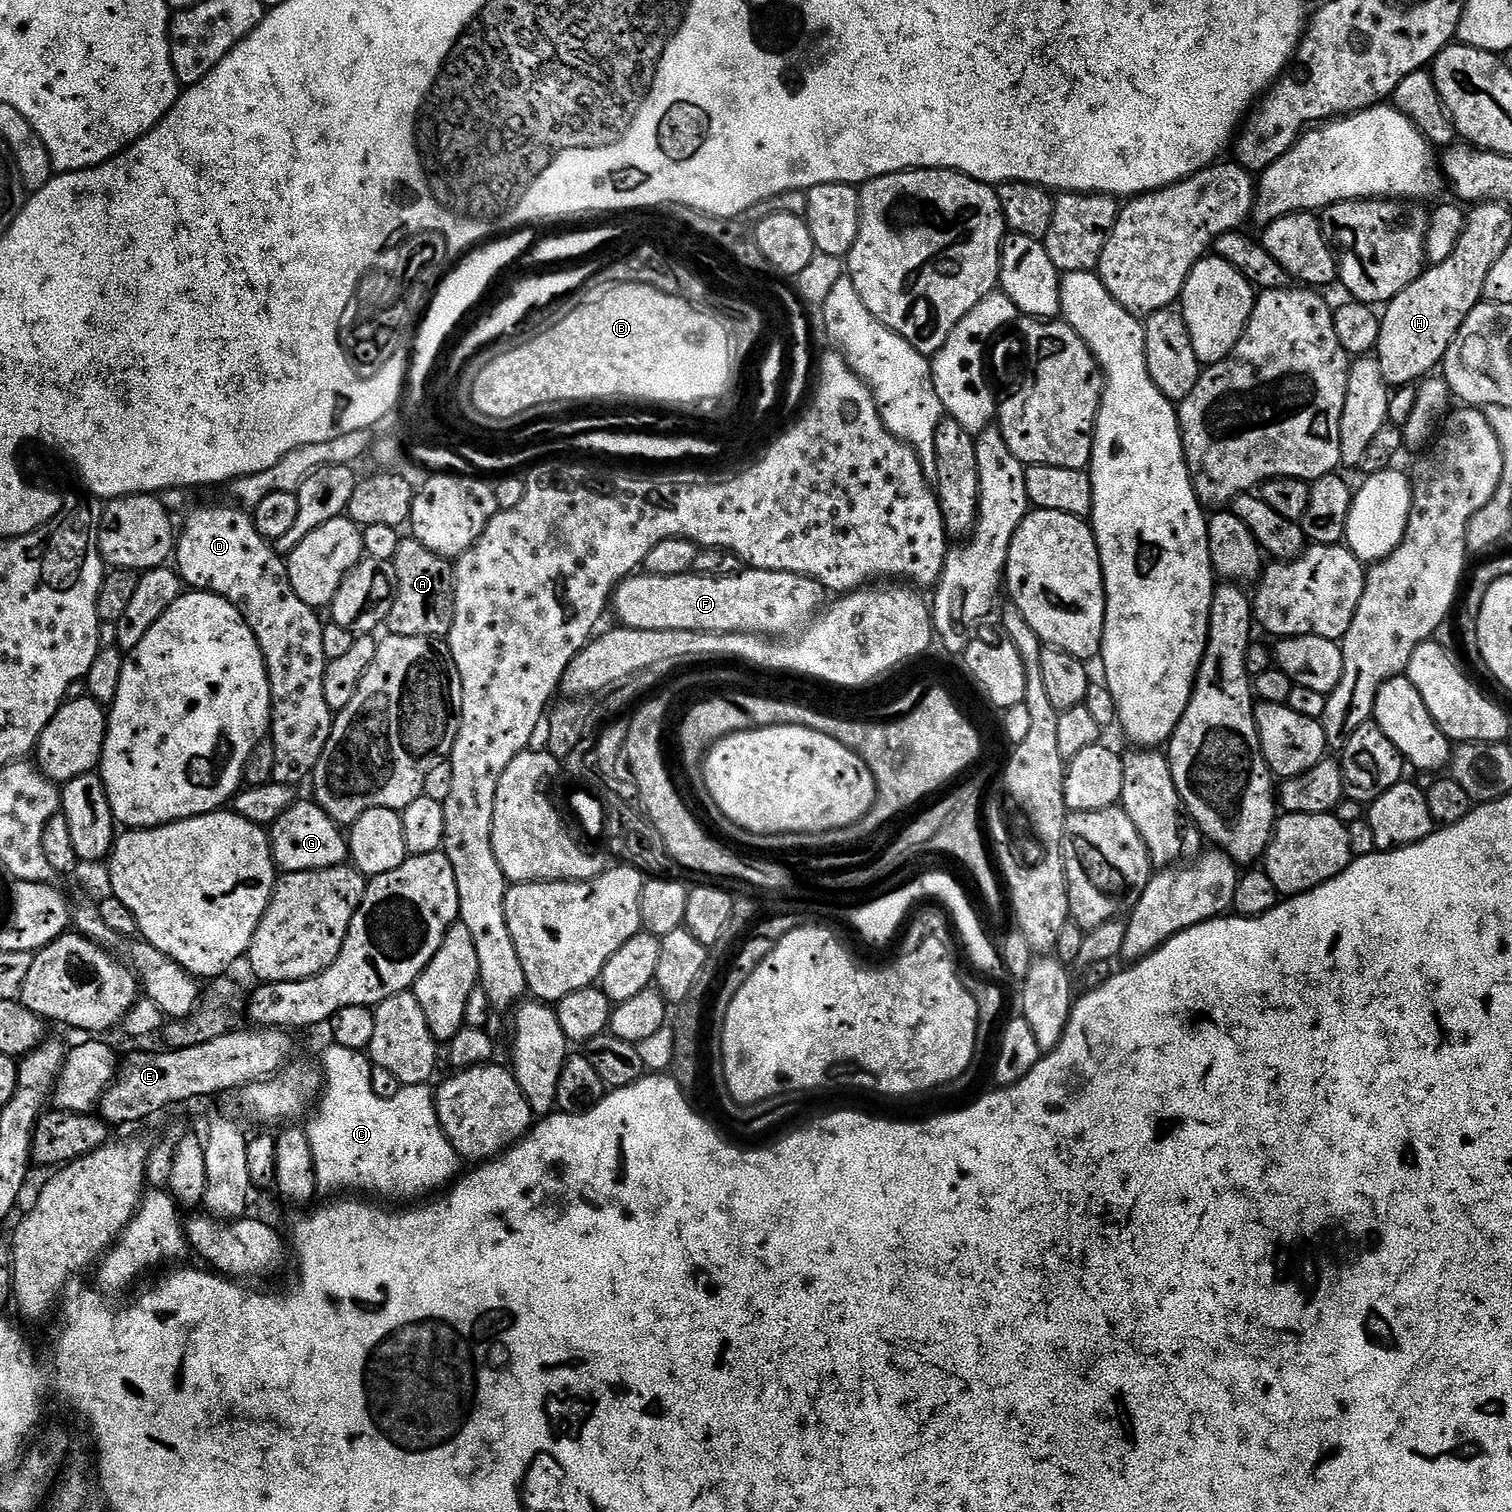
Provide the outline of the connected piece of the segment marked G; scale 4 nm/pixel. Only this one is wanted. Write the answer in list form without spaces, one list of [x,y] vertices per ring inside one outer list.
[[[314,802],[293,803],[270,826],[272,859],[281,873],[313,872],[319,868],[337,868],[349,859],[348,841],[341,825]]]

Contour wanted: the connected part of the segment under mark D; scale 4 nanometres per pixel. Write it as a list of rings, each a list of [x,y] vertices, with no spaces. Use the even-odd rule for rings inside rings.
[[[235,507],[196,508],[185,518],[184,529],[181,532],[179,529],[178,543],[174,548],[174,567],[181,581],[189,589],[224,597],[242,613],[244,621],[256,635],[268,668],[328,668],[326,650],[322,650],[324,624],[316,617],[319,616],[317,609],[306,606],[306,602],[294,594],[285,557],[264,540],[262,534],[258,534],[255,519],[243,507]]]

